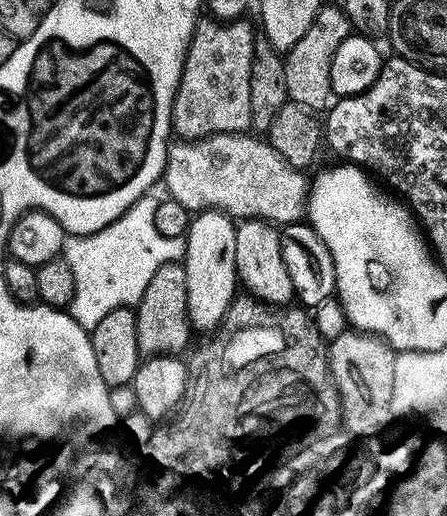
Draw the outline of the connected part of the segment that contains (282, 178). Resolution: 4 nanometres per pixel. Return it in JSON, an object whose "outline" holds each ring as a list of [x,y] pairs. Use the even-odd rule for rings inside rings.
{"outline":[[[221,133],[203,140],[175,142],[168,147],[167,165],[161,177],[167,183],[166,195],[181,202],[187,211],[198,214],[204,210],[226,212],[232,218],[258,218],[286,226],[302,221],[307,207],[309,180],[300,169],[289,166],[266,139],[255,134]]]}

